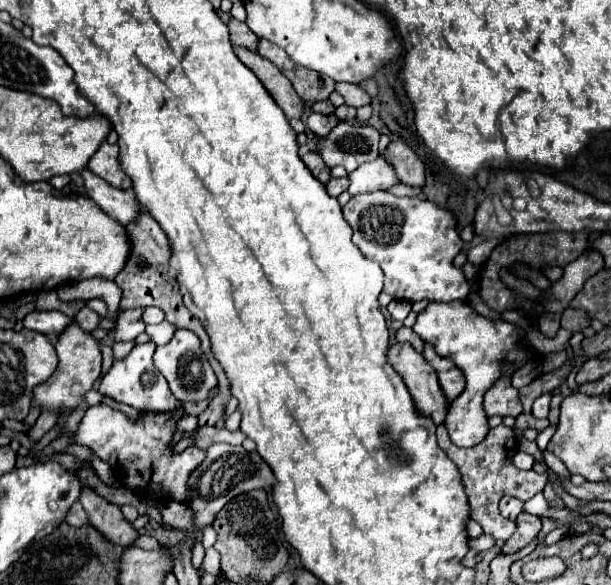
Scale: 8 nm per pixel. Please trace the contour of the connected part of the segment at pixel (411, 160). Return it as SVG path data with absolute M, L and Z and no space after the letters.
M390 141L384 159L394 165L402 183L424 187L424 163L404 141Z

